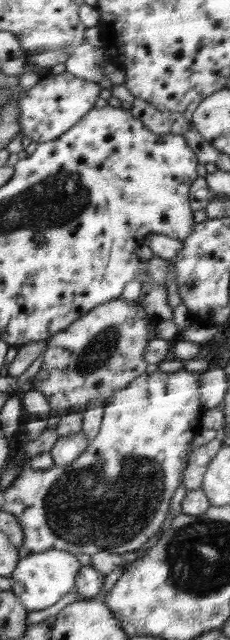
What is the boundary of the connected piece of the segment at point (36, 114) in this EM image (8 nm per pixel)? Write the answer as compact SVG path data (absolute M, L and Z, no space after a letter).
M67 71L41 77L30 89L20 90L20 125L21 134L28 141L45 143L63 136L75 127L94 108L103 84L95 83L89 76L73 75Z

